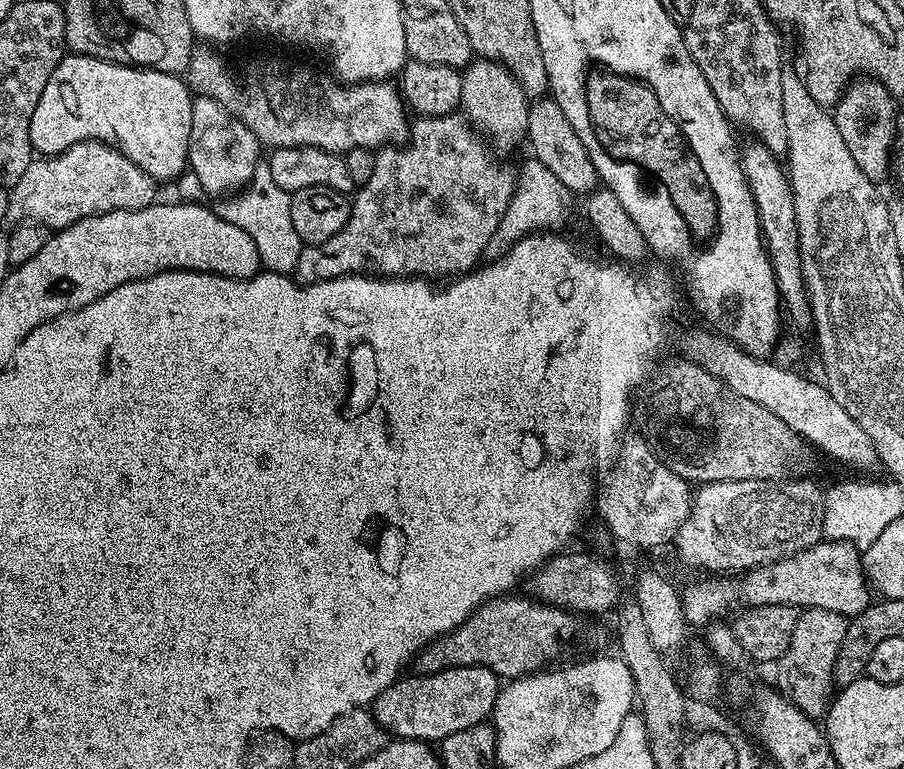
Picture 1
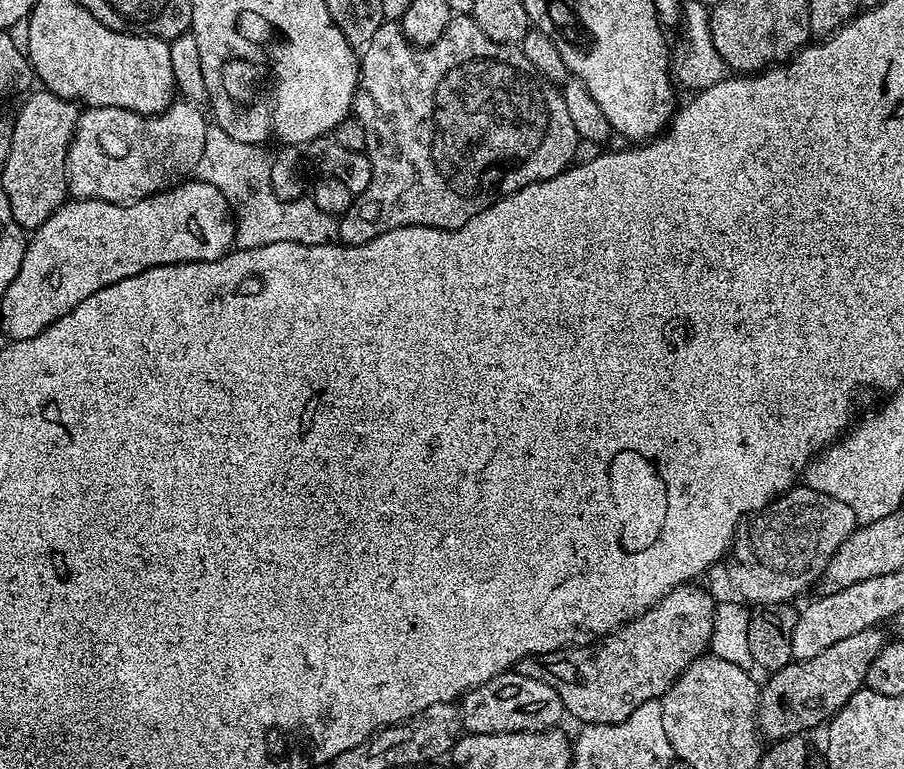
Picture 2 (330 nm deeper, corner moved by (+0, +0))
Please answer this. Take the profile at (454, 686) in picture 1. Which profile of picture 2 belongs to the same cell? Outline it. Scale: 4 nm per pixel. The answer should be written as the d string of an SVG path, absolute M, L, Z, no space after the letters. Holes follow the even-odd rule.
M514 670L490 678L482 686L470 690L459 701L458 709L465 733L510 734L511 732L547 732L555 729L560 719L565 719L564 703L560 695L546 682L526 678Z

